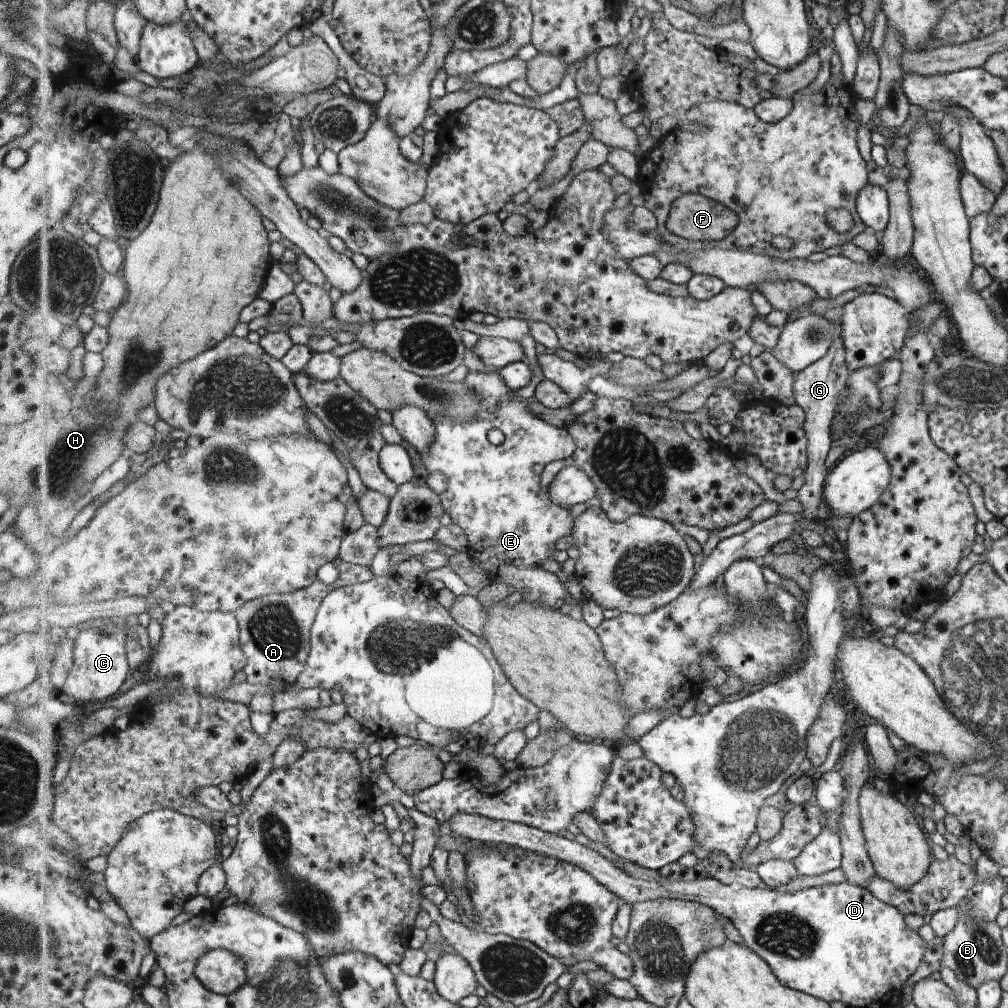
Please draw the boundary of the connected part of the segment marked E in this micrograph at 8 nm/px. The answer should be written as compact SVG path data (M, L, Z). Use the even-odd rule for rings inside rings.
M485 366L482 372L469 371L465 378L465 382L480 394L480 397L482 398L481 410L477 413L477 416L468 423L458 424L457 421L452 421L445 417L433 417L433 420L436 422L436 441L430 446L429 452L426 455L422 454L422 460L430 472L439 471L448 480L448 489L443 494L440 494L444 512L450 516L453 523L457 523L465 529L469 542L469 556L473 562L477 563L480 568L483 568L487 578L493 582L505 583L513 592L514 589L515 591L522 590L523 600L532 602L534 605L543 605L544 607L552 609L563 608L565 598L567 598L567 588L565 588L565 584L559 580L559 576L545 570L545 568L541 566L541 563L543 560L547 560L547 558L550 559L551 556L553 556L553 552L557 549L556 544L559 539L572 534L576 518L571 516L570 509L565 508L560 504L555 504L555 501L551 500L549 486L545 489L546 493L543 493L541 474L543 474L543 470L545 470L547 464L551 464L551 462L555 462L555 460L569 458L569 456L572 457L576 449L576 444L574 437L571 436L567 427L558 427L549 424L546 420L539 418L530 409L529 400L520 400L515 398L515 396L511 396L511 392L513 391L508 387L508 384L503 382L503 379L498 372L499 370L495 370L495 368L489 366ZM493 428L498 428L504 433L505 440L499 445L495 445L489 440L489 430L493 430Z

